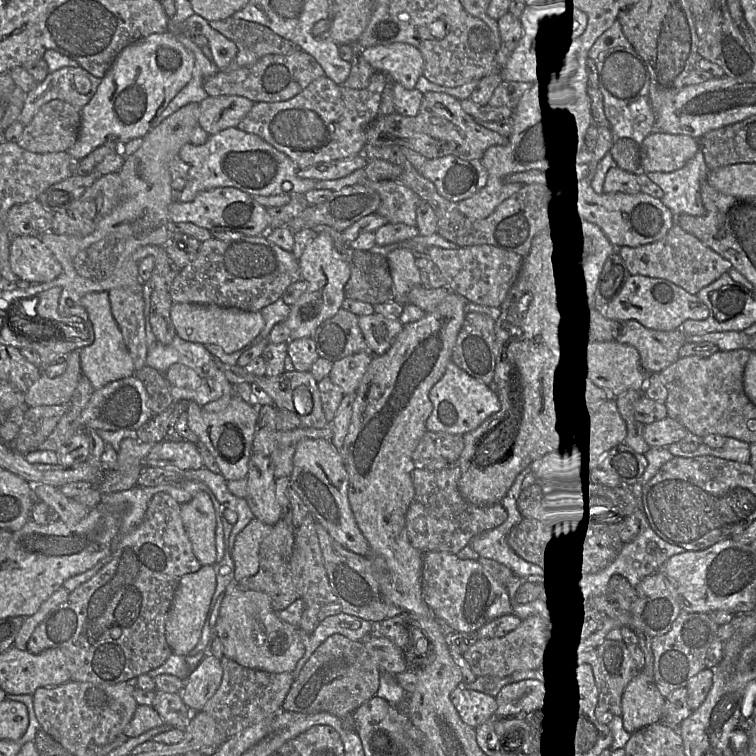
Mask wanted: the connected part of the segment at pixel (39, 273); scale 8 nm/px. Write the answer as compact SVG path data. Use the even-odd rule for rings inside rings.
M34 236L12 237L9 261L13 273L30 284L50 282L62 272L54 254Z

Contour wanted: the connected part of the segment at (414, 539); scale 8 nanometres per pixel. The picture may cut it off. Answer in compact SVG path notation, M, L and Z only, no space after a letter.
M458 465L439 471L417 467L411 473L415 495L406 514L406 530L411 545L422 553L445 551L458 554L475 536L507 520L507 510L501 503L477 505L466 500L458 487L460 476Z

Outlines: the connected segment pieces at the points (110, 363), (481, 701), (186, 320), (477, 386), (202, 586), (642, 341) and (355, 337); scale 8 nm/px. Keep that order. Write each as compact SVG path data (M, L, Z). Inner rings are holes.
M105 291L87 293L81 298L81 305L88 313L94 332L93 343L79 350L82 375L89 379L94 390L134 375L134 362L111 312L109 293Z
M465 684L450 693L450 700L461 719L474 728L490 719L498 707L496 697L470 689Z
M173 303L170 316L177 335L183 340L203 345L216 344L226 353L236 352L249 345L265 325L260 311L249 312L213 304Z
M452 359L442 378L431 388L429 398L433 410L426 421L426 428L430 432L464 435L478 428L489 416L501 409L497 393L459 368Z
M203 565L193 573L183 575L176 587L165 623L165 635L172 654L186 656L198 644L216 590L216 575L212 565Z
M635 320L619 325L618 342L637 349L643 369L647 373L659 373L679 359L679 350L686 343L682 329L672 331L653 330Z
M340 308L336 315L323 321L312 336L318 356L334 363L344 357L369 351L358 319L354 313Z

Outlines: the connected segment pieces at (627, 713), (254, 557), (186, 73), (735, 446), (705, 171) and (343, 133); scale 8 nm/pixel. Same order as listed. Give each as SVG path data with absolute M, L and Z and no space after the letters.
M641 671L625 690L622 699L624 728L630 733L661 721L665 698L657 689L654 676Z
M253 518L238 533L231 552L234 561L234 581L251 577L259 569L259 551L263 539L273 530L273 526Z
M172 31L153 33L124 47L101 79L93 98L80 110L78 138L67 152L75 161L80 161L107 142L121 145L131 139L144 137L169 102L189 82L193 67L192 53L178 41Z
M688 431L686 437L682 439L681 443L699 443L699 447L691 453L683 452L680 449L680 444L671 444L667 446L674 456L684 458L693 458L697 456L715 456L727 460L737 461L740 463L750 463L750 444L735 438L727 437L724 445L721 448L711 448L702 442L703 438L698 437L694 433Z
M700 149L692 159L690 159L682 168L678 170L672 172L649 172L646 174L652 182L654 182L663 190L664 196L661 199L661 202L674 214L676 223L676 216L680 214L689 214L693 216L702 216L705 214L705 208L702 203L700 189L702 182L707 181L709 172L710 170L704 161L704 156Z
M374 72L368 87L350 89L324 75L289 100L254 103L236 127L259 136L287 155L299 170L351 158L363 153L367 144L367 128L379 116L381 94L390 82L385 74Z

